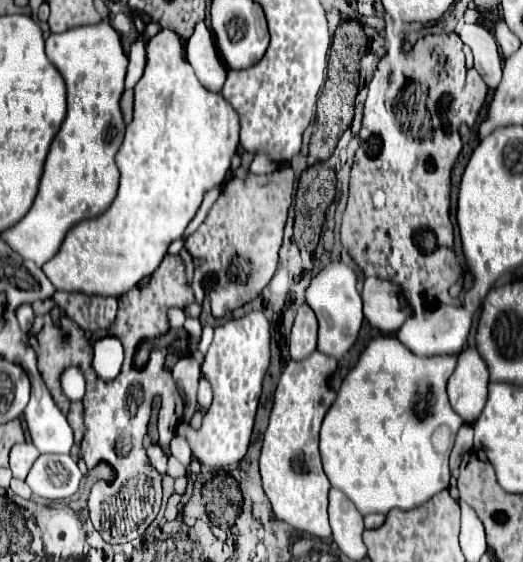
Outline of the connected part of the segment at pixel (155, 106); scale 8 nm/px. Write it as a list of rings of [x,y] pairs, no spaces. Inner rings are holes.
[[[161,27],[161,31],[147,41],[145,51],[147,65],[143,77],[135,85],[133,119],[127,123],[125,139],[115,157],[121,171],[119,193],[103,215],[73,225],[59,253],[43,265],[43,273],[57,291],[119,297],[133,289],[141,279],[153,275],[167,255],[167,247],[183,235],[189,221],[195,217],[203,195],[225,183],[231,159],[237,153],[241,129],[239,115],[221,93],[213,93],[199,83],[187,61],[181,37],[173,29]]]

